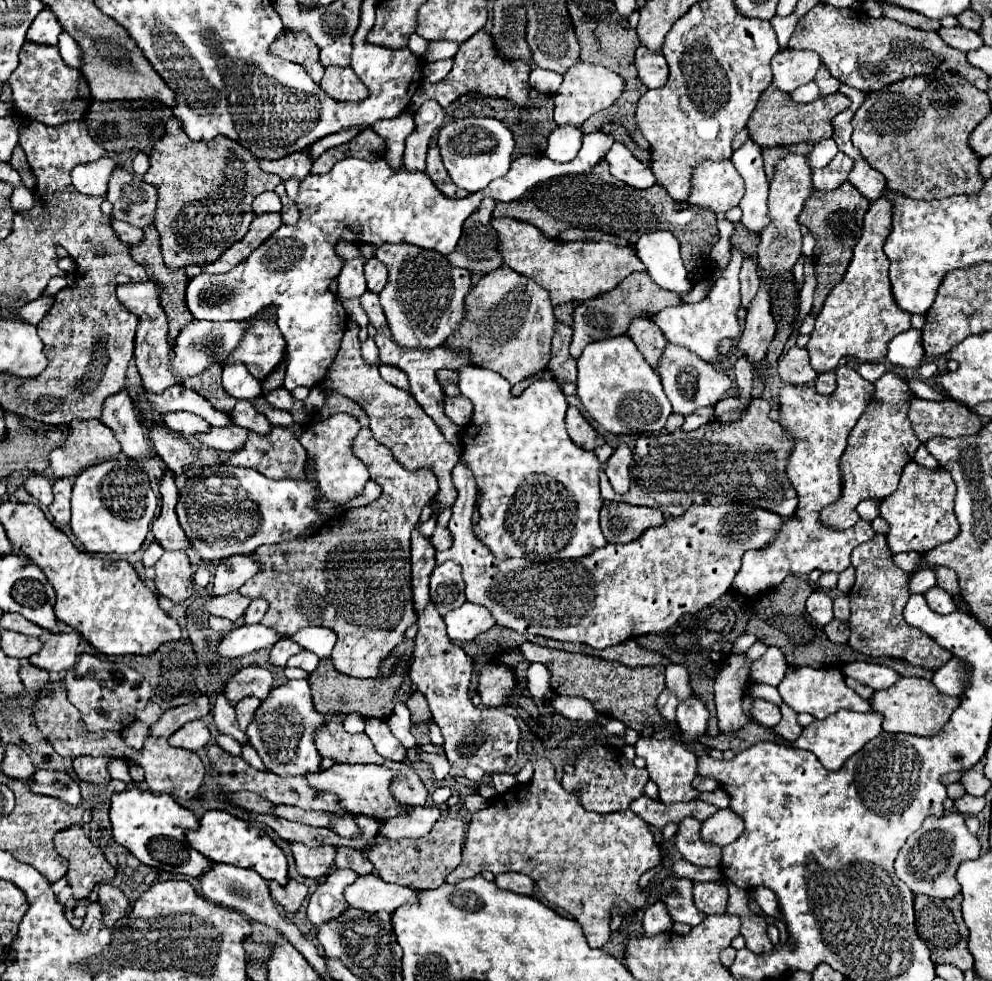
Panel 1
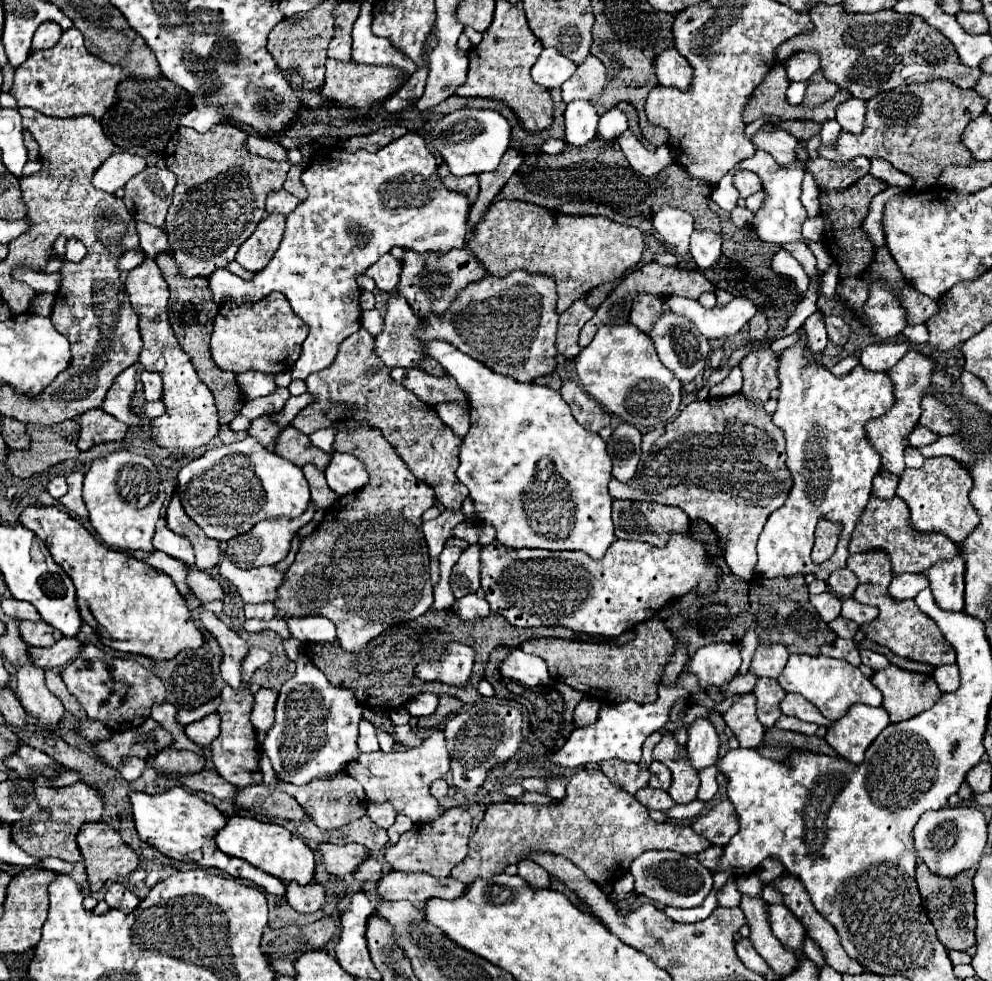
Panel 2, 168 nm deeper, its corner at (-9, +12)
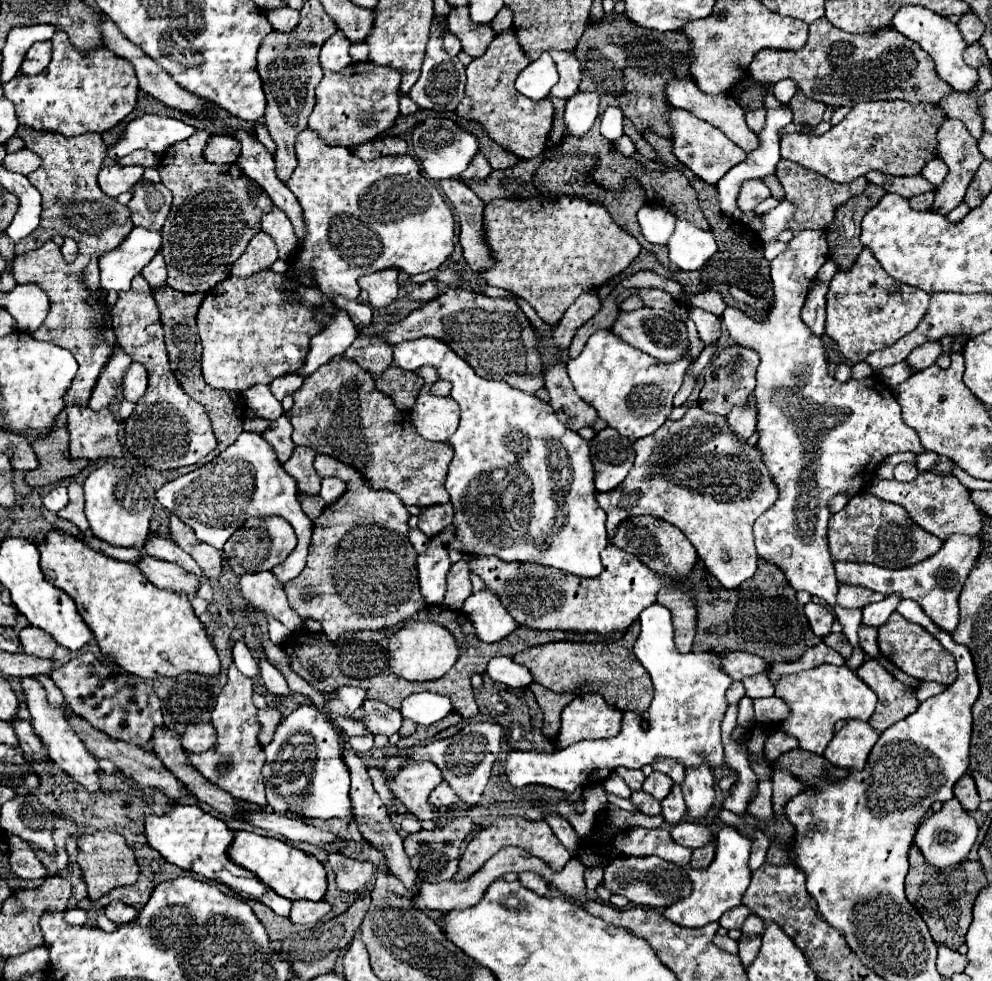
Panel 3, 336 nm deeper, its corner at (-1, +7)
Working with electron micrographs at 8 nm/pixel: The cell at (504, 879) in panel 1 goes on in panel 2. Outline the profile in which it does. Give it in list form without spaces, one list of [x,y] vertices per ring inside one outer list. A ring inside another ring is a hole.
[[[520,861],[518,863],[518,875],[526,879],[526,883],[530,883],[532,887],[548,887],[550,885],[550,875],[544,867],[540,867],[534,861]]]

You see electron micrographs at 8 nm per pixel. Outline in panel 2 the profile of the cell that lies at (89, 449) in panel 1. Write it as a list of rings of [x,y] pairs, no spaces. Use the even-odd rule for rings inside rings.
[[[92,409],[80,415],[80,437],[76,441],[80,451],[86,451],[98,443],[106,441],[122,441],[126,435],[124,423],[120,423],[116,417],[108,415],[102,409]]]

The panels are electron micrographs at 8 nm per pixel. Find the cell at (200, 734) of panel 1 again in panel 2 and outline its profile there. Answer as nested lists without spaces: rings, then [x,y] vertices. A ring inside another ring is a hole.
[[[210,713],[210,715],[202,717],[200,721],[190,723],[190,725],[184,727],[184,733],[196,745],[208,747],[218,737],[218,733],[220,733],[220,715],[218,713]]]

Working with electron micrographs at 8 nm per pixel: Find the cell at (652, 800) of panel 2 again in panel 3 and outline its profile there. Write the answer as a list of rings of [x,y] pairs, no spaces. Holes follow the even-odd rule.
[[[642,790],[632,792],[630,802],[638,808],[638,812],[642,812],[642,814],[646,814],[646,816],[656,816],[656,814],[660,814],[660,802],[654,800],[648,792],[642,792]]]

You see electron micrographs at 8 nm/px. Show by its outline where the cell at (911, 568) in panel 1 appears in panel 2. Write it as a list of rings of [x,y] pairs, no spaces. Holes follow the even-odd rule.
[[[870,497],[868,507],[864,509],[864,513],[860,515],[856,529],[852,533],[852,541],[850,541],[850,553],[860,553],[860,551],[868,551],[868,549],[884,549],[890,555],[892,561],[892,571],[898,573],[922,573],[926,569],[930,569],[932,565],[940,563],[940,561],[948,561],[954,559],[954,555],[958,555],[958,547],[956,543],[952,543],[946,535],[942,533],[918,533],[912,529],[910,523],[910,511],[906,507],[906,503],[900,497],[892,497],[892,499],[878,499],[878,497]]]

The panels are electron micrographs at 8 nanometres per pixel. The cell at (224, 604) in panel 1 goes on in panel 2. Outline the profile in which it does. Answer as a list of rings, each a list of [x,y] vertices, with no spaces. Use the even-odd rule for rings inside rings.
[[[194,569],[194,571],[188,571],[188,587],[192,589],[192,593],[202,601],[202,603],[208,603],[208,601],[224,601],[226,593],[224,589],[220,587],[220,583],[212,577],[208,577],[206,573],[202,573],[200,569]]]

